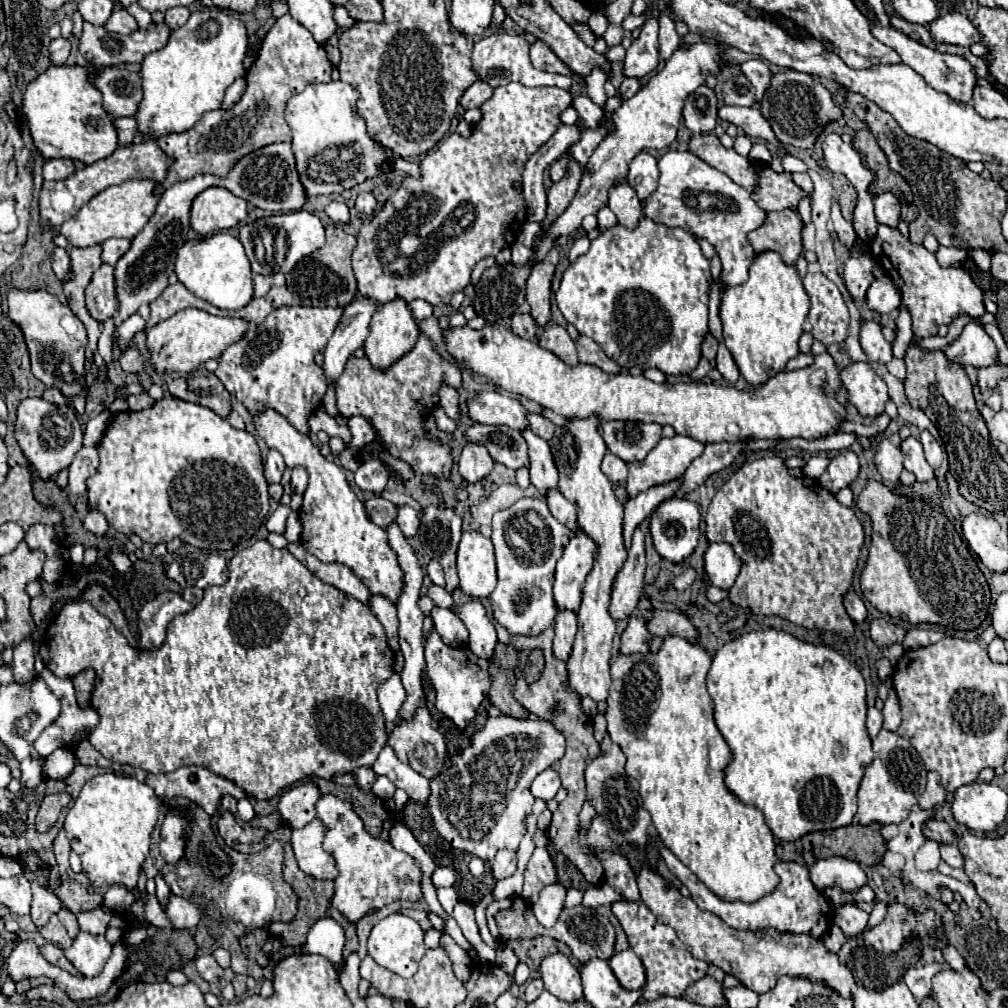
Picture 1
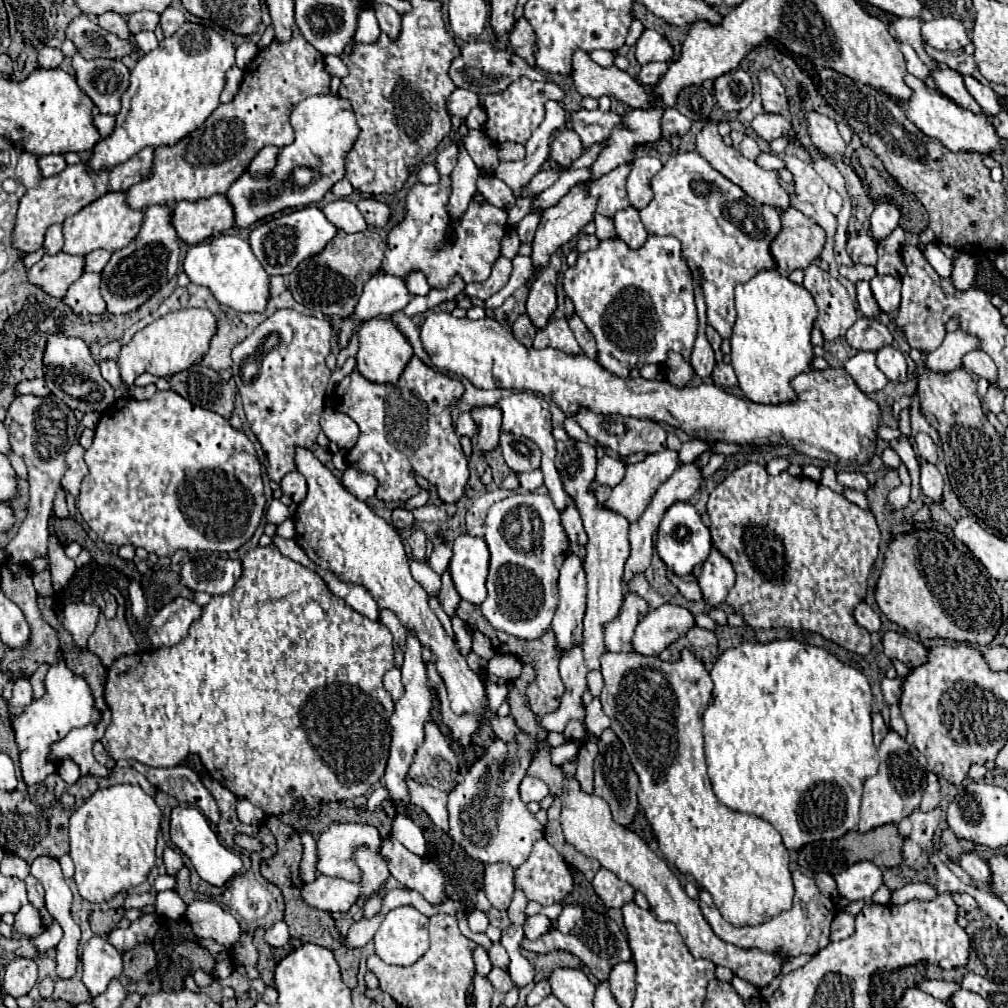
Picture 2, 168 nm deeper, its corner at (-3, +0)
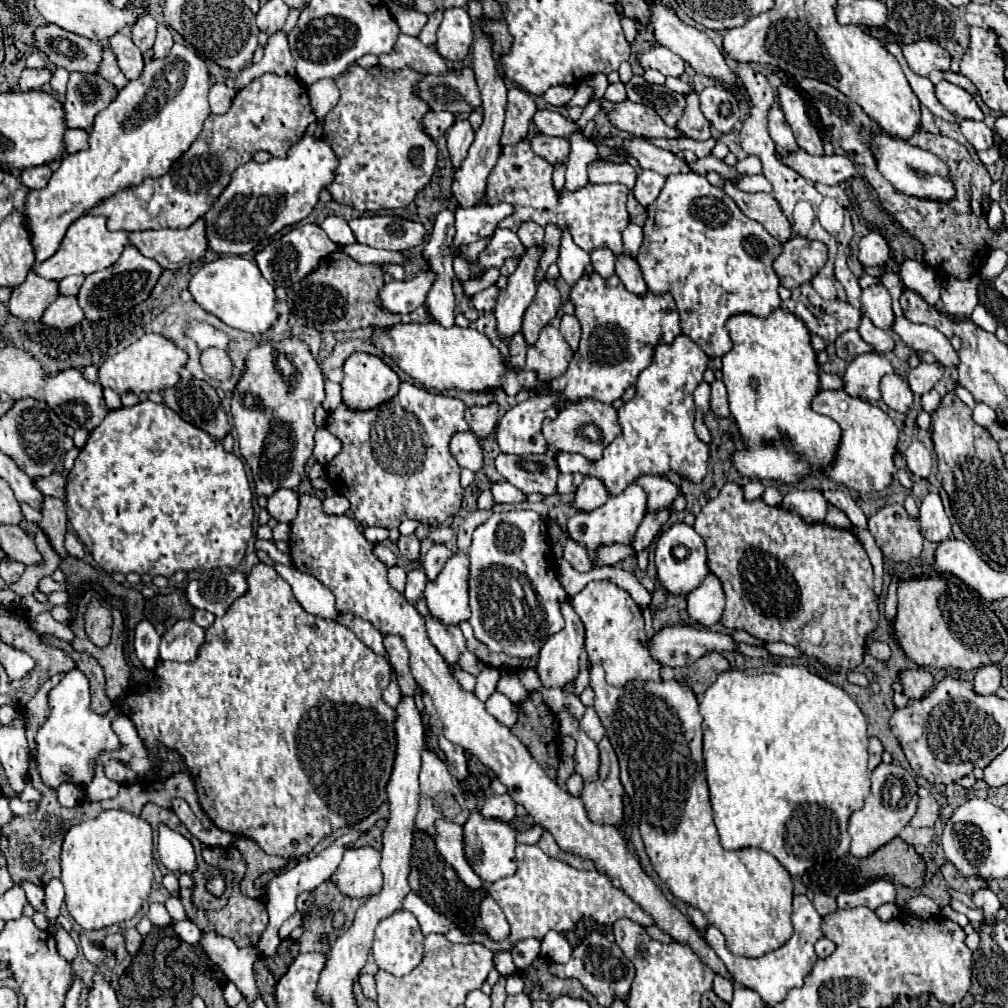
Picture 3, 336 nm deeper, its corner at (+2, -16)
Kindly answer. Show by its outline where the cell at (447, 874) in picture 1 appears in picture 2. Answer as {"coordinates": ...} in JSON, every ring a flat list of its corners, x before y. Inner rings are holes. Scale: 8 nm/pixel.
{"coordinates":[[391,836,383,840,381,854,389,860,391,876,405,888,417,890,433,906,445,900,445,874,437,864,415,856]]}

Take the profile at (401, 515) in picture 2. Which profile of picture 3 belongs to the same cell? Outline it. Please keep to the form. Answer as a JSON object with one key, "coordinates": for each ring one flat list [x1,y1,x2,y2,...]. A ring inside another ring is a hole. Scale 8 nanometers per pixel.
{"coordinates":[[410,534,410,536,400,536,400,540,398,540,398,550,400,550,400,554,402,554,406,560,410,560,410,562,418,562,418,560,420,560,420,540,418,540,414,534]]}

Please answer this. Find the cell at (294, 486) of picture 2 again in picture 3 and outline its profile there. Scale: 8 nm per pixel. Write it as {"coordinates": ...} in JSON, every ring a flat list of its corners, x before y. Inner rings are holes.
{"coordinates":[[280,488,268,498,268,514,278,522,292,522,298,510,298,494,288,488]]}

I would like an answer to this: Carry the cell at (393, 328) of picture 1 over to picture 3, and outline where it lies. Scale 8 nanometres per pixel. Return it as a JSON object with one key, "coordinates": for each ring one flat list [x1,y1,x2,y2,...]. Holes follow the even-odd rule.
{"coordinates":[[354,352,344,362,342,402,350,410,372,410,398,394,400,378,378,356]]}

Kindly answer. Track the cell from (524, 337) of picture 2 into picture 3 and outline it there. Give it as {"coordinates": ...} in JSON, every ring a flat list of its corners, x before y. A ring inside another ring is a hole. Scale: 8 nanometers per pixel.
{"coordinates":[[522,332,514,334,512,340,510,340,510,362,512,362,512,366,524,368,524,362,526,362,526,350,528,350,528,346,526,346,526,342,524,342]]}

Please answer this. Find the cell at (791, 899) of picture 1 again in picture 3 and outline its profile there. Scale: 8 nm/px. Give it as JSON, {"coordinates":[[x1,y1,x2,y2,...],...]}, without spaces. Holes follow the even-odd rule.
{"coordinates":[[794,896,794,912,792,912,794,934,792,934,792,938,782,948,778,948,778,950,774,950,774,952,770,952,770,954,762,956,762,958,734,956,726,948,724,934,714,926,708,926,708,930,704,932,704,938,712,946,712,950,718,954,718,958,726,964,726,968,732,974,736,984,758,992,766,1006,776,1006,778,1002,782,1002,786,998,790,988,800,988,804,984,804,978,810,974,812,966,816,964,818,958,816,958,816,952,814,952,814,944,822,936,820,922,822,922,822,916,816,912,812,902,806,896]]}

